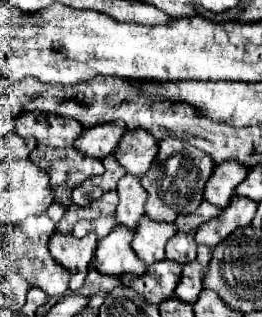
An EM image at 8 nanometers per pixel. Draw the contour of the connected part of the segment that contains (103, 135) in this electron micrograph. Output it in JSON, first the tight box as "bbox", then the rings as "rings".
{"bbox":[74,122,126,158],"rings":[[[106,122],[106,124],[98,124],[94,128],[88,128],[76,142],[74,146],[94,158],[104,158],[108,154],[114,152],[118,140],[122,138],[126,126],[124,122]]]}

